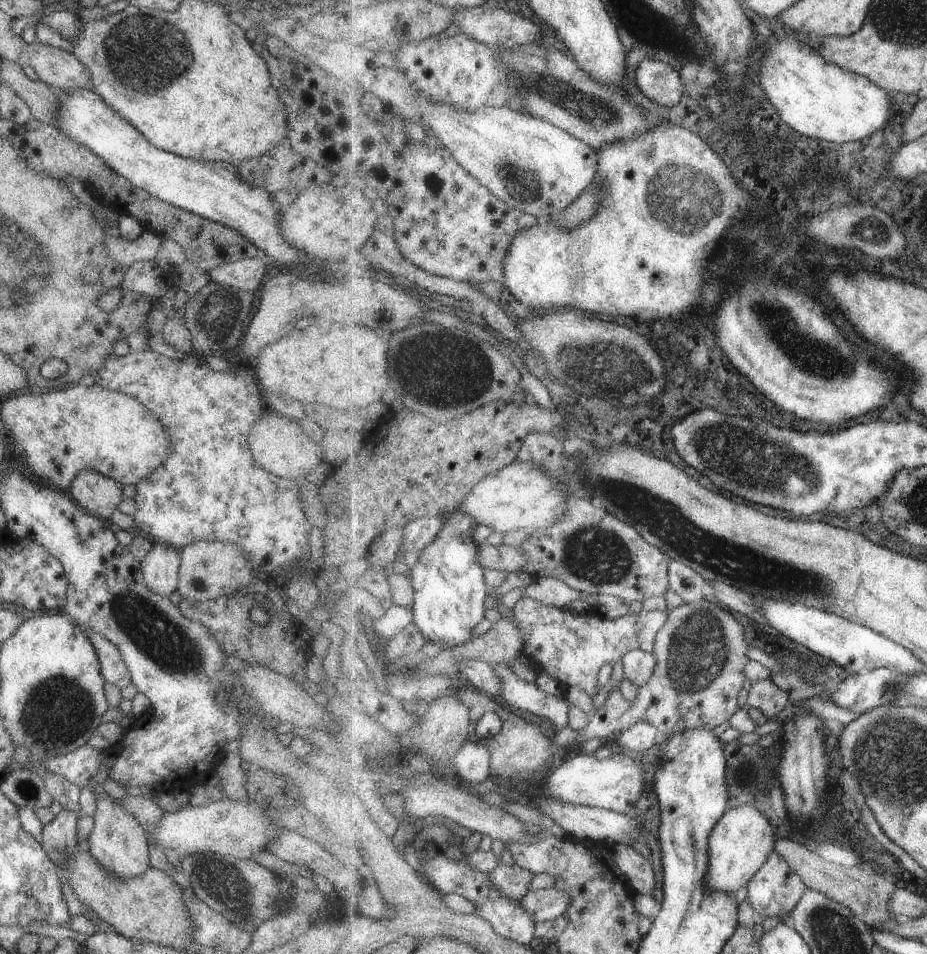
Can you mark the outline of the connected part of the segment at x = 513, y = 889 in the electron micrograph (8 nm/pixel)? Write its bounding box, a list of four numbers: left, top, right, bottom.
[490,863,535,901]

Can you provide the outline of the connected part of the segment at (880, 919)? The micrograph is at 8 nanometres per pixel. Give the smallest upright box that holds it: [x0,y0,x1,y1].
[776,839,901,928]

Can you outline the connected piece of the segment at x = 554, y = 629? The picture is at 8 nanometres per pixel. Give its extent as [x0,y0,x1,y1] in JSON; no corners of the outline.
[513,597,670,698]

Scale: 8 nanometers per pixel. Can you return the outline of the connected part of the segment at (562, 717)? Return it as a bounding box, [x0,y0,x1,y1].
[493,663,571,730]

